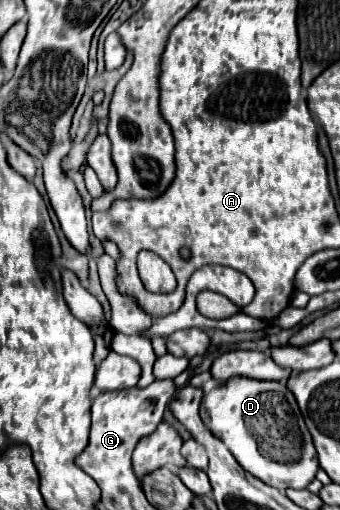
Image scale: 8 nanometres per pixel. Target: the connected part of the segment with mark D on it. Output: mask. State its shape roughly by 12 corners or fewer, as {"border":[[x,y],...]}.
{"border":[[284,382],[203,386],[200,417],[252,476],[306,488],[312,436]]}

